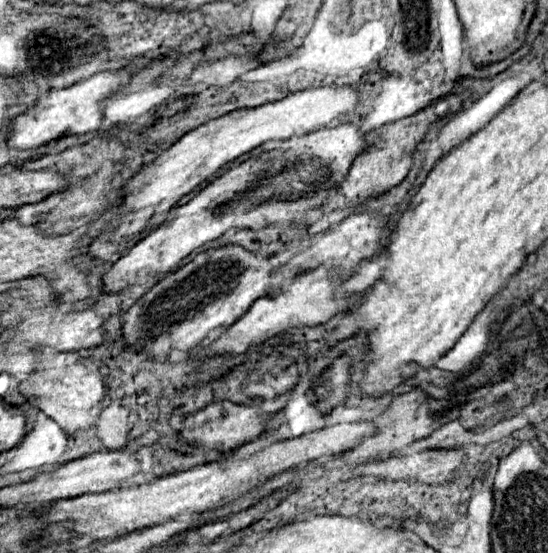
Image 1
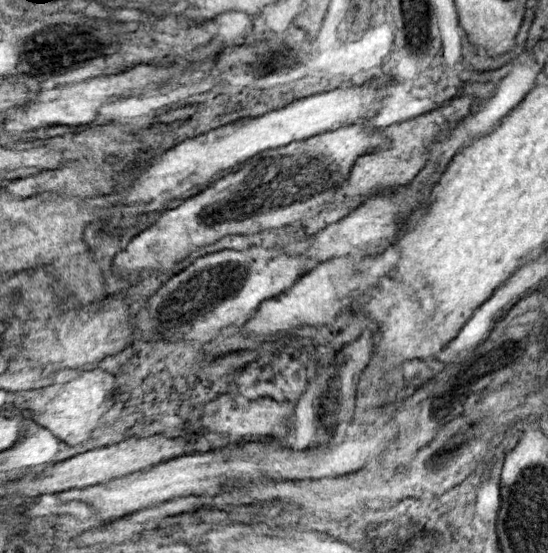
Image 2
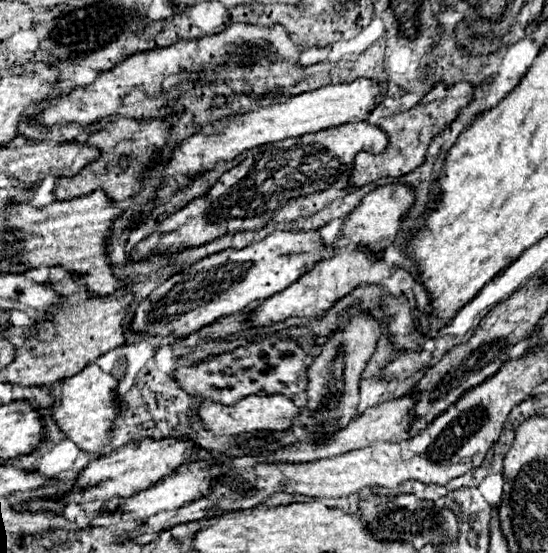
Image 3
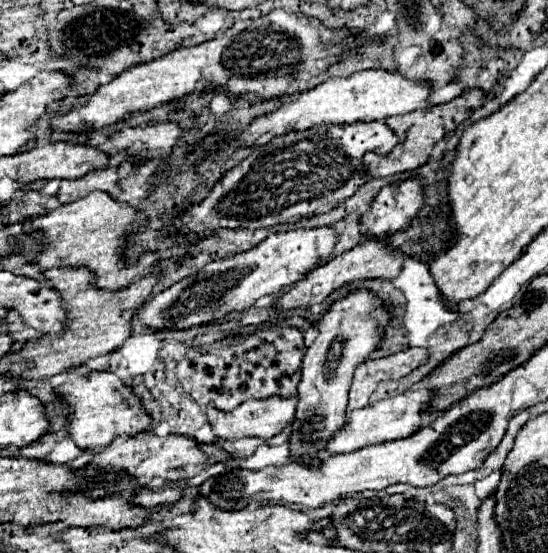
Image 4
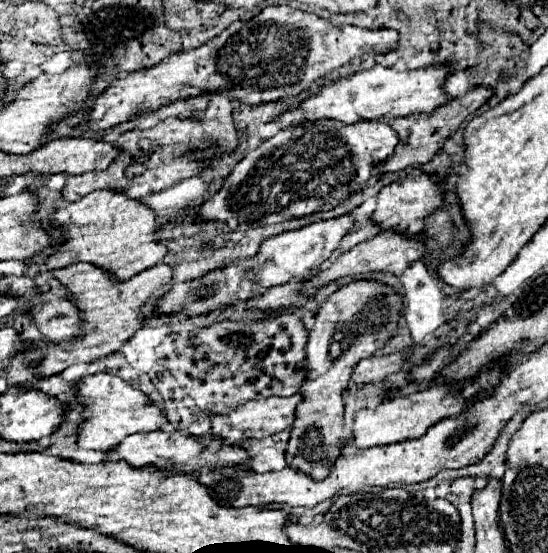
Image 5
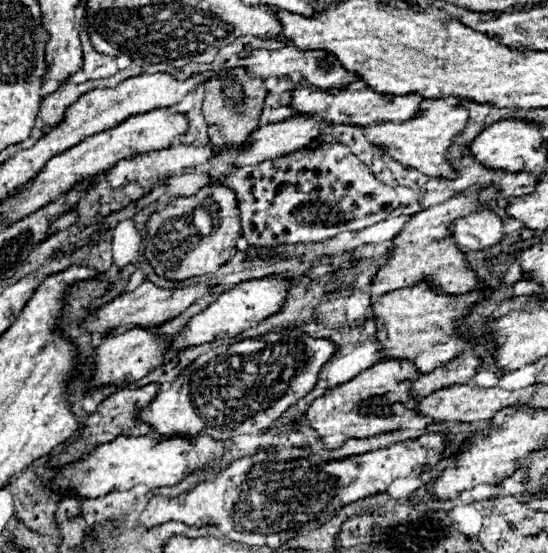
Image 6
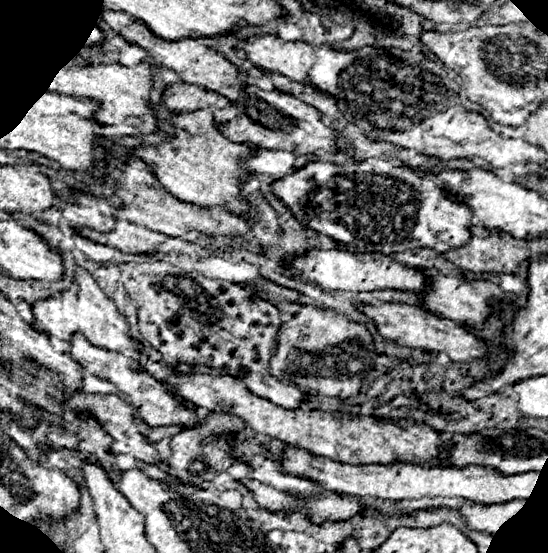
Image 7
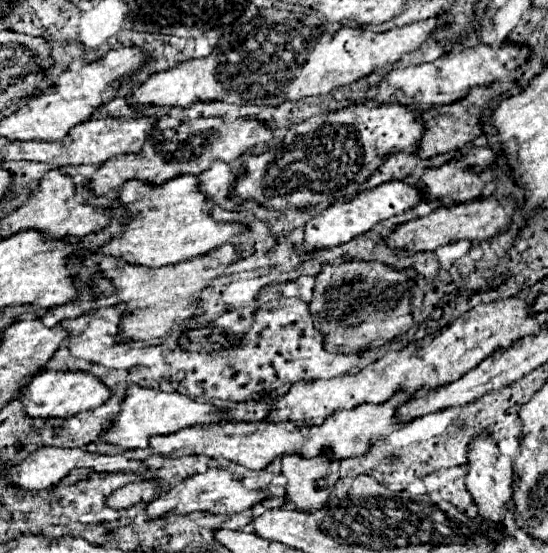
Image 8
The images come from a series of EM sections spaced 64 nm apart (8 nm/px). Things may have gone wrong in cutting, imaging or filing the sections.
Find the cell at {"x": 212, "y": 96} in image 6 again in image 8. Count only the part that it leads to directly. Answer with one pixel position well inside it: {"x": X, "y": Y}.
{"x": 310, "y": 482}

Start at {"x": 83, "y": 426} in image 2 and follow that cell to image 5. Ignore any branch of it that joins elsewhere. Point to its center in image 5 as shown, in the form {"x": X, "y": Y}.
{"x": 113, "y": 409}

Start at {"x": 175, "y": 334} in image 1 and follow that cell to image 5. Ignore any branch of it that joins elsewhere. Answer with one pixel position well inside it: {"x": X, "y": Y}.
{"x": 295, "y": 255}

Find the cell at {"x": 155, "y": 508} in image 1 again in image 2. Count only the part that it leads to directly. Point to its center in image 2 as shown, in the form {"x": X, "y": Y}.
{"x": 192, "y": 475}

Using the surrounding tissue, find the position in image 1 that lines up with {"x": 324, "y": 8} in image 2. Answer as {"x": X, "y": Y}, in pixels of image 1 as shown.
{"x": 317, "y": 1}

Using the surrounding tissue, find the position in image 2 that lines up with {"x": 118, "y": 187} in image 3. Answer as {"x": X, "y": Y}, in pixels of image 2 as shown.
{"x": 106, "y": 182}

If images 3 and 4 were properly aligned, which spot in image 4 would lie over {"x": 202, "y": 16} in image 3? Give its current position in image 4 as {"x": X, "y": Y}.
{"x": 206, "y": 19}

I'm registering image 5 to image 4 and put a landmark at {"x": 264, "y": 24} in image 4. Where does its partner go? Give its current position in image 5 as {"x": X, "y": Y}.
{"x": 264, "y": 24}

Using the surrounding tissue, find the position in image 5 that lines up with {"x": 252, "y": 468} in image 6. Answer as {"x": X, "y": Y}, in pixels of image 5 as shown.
{"x": 294, "y": 85}

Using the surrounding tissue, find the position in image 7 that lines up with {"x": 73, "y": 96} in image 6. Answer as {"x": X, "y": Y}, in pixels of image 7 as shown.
{"x": 338, "y": 539}

